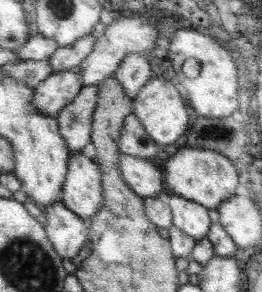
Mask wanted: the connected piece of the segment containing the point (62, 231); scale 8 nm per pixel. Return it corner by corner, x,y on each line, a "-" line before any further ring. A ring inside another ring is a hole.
54,204
46,208
46,232
62,260
82,260
84,246
90,242
90,226
66,204

